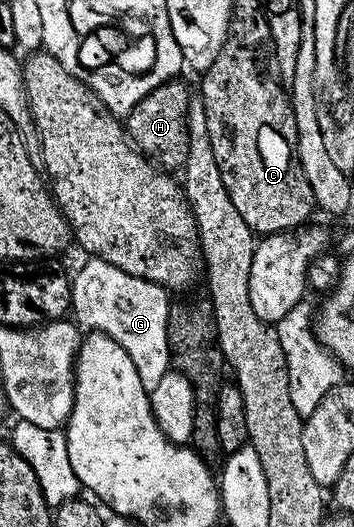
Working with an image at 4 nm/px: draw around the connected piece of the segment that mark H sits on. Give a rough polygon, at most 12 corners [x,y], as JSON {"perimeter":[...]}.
{"perimeter":[[160,84],[126,115],[129,140],[168,171],[188,157],[192,93]]}

